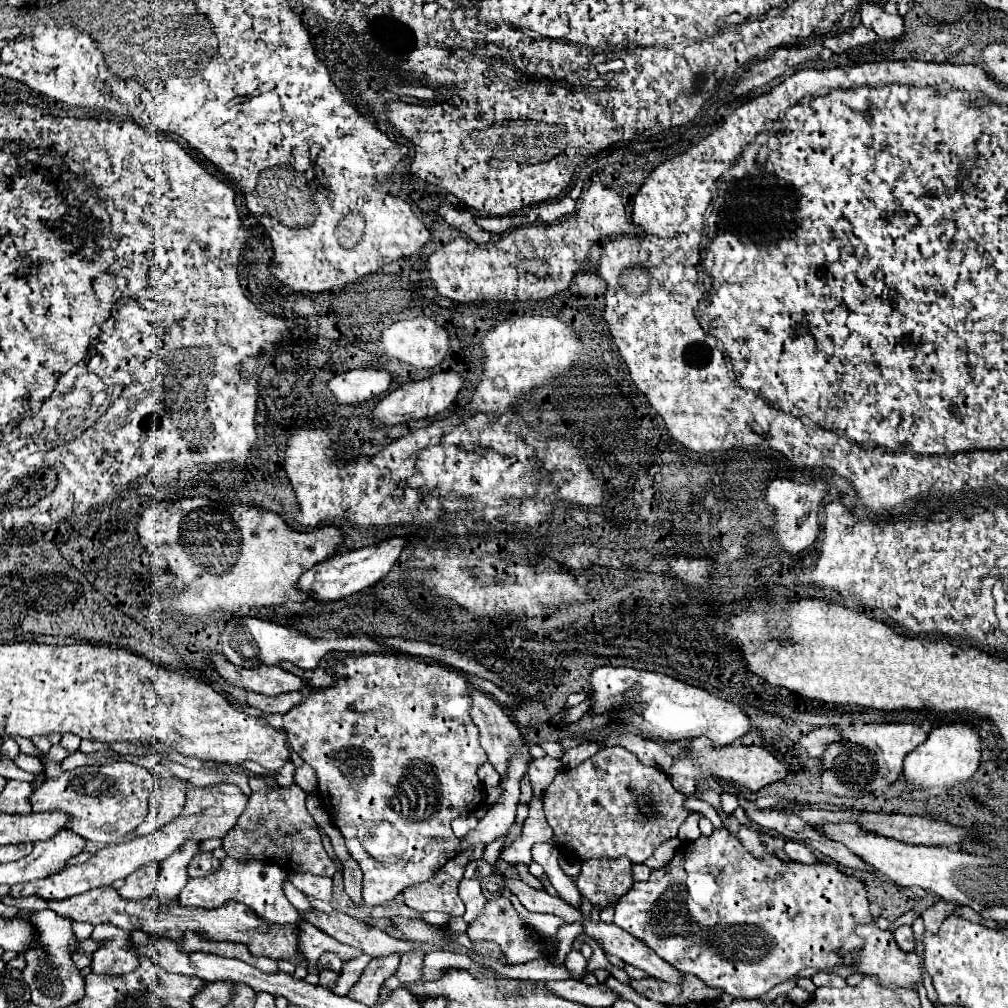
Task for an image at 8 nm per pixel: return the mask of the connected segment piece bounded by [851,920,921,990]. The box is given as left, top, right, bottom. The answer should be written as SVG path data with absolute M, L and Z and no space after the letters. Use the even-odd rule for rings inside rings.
M871 920L869 924L859 924L855 928L855 934L861 936L865 940L863 948L851 958L851 966L865 976L875 976L879 978L879 984L883 984L885 988L917 988L917 980L921 980L921 970L919 970L919 958L915 956L915 952L907 954L901 952L901 948L897 948L893 934L879 930L879 926L875 924L875 920Z

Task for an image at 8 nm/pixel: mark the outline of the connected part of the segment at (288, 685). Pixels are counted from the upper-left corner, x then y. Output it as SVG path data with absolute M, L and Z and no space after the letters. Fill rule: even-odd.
M213 654L215 670L233 686L253 690L259 694L281 694L281 692L301 692L309 694L311 686L283 668L237 668L223 658L223 654Z

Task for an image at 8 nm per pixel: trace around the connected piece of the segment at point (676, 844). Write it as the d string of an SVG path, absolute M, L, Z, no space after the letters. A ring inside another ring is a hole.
M673 838L673 840L667 840L667 842L663 842L657 850L655 850L655 854L645 862L647 866L651 869L659 869L665 866L671 858L675 855L675 852L682 846L681 840L679 838Z

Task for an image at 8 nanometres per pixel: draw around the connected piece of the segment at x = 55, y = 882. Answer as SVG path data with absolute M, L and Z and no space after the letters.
M219 784L215 788L191 788L187 790L187 802L185 802L183 812L165 828L159 828L155 834L149 834L145 838L135 838L129 842L119 842L119 844L101 848L85 864L69 866L63 872L53 874L45 880L35 880L29 884L15 884L11 888L11 896L13 898L39 896L43 900L65 900L71 896L85 894L99 886L111 886L115 880L127 878L129 874L133 874L141 866L147 866L149 862L161 862L169 858L189 838L195 838L199 842L205 842L209 838L223 838L237 824L237 818L241 816L245 806L247 806L247 796L235 784Z

